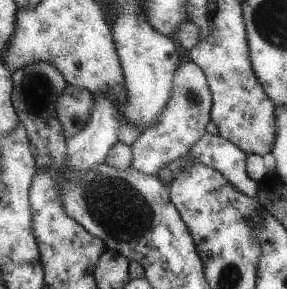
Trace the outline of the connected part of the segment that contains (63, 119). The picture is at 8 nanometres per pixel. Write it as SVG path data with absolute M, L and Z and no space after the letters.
M67 84L56 103L59 121L63 124L66 138L77 135L87 125L95 95L88 89Z

